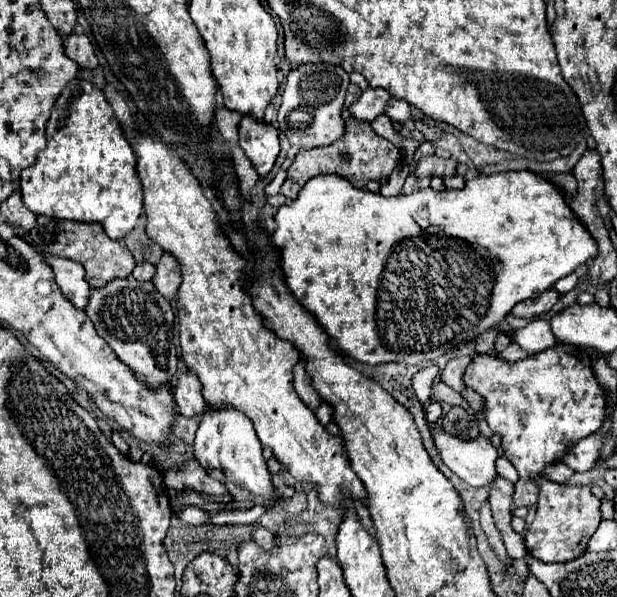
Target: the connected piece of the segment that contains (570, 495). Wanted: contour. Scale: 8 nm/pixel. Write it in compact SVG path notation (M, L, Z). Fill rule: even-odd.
M541 477L535 479L535 485L539 489L539 505L537 505L537 515L533 519L533 523L529 525L529 531L525 535L525 545L529 555L541 559L543 563L563 563L563 561L571 561L573 557L579 557L585 553L587 543L589 543L589 535L591 535L591 527L595 527L599 523L599 511L593 511L593 495L585 493L583 487L573 487L573 485L553 485L553 481L545 481ZM561 521L569 521L571 523L579 523L581 527L563 527Z

